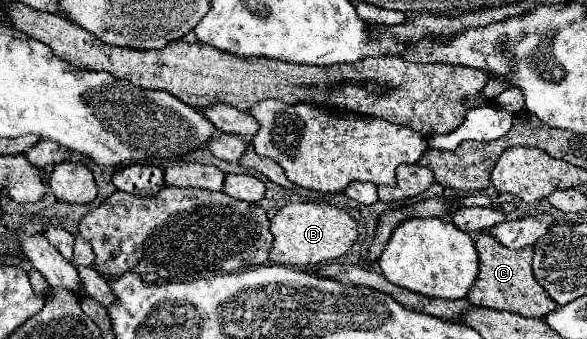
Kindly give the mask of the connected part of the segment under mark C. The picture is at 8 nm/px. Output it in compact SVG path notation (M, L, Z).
M480 232L476 238L476 250L480 256L480 274L468 292L468 300L474 306L516 312L516 314L532 316L532 318L546 316L548 312L556 308L556 302L552 302L548 294L544 292L544 288L534 280L534 274L532 274L534 248L532 246L512 250L500 244L490 232Z

